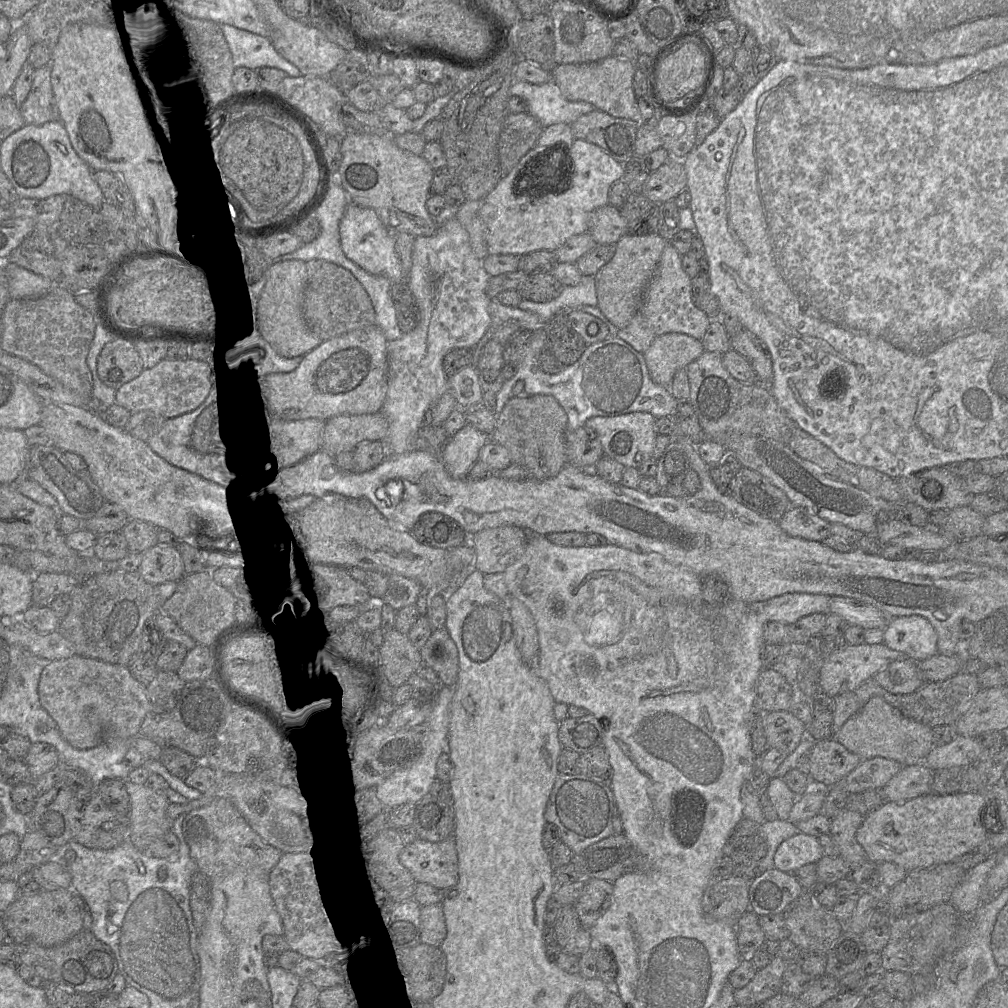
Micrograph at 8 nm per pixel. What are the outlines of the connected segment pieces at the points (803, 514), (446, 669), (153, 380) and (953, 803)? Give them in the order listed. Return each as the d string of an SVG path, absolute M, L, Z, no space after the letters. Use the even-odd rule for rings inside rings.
M800 507L789 510L778 523L792 537L822 542L831 536L829 522Z
M445 628L432 631L420 649L422 662L439 676L443 686L454 686L459 672L457 647Z
M162 359L149 369L144 369L138 377L116 390L115 402L131 413L151 410L164 418L174 418L195 410L204 401L208 383L203 377L199 360Z
M983 792L928 793L905 802L885 801L865 815L856 839L869 860L896 863L908 872L953 862L987 841L983 825L985 804Z

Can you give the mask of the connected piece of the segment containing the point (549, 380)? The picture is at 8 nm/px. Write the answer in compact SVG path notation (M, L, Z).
M545 330L531 332L534 334L525 347L525 358L520 369L503 383L496 394L497 411L512 397L514 385L521 380L524 390L520 396L551 395L558 401L567 414L568 431L585 426L586 420L594 416L648 412L656 419L666 416L674 418L678 400L669 387L651 379L643 354L618 336L609 336L606 340L588 345L574 364L565 366L556 374L549 374L541 369L539 362L540 354L546 349Z

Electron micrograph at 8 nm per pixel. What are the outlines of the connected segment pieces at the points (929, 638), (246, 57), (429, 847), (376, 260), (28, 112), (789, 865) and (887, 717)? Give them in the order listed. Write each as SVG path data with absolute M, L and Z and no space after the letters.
M918 615L891 618L884 629L883 643L916 662L937 653L937 633L931 623Z
M222 24L220 28L229 46L235 68L244 66L258 70L262 67L272 67L291 77L301 76L300 70L276 51L270 38L228 24Z
M454 836L441 842L417 839L400 853L401 864L417 883L447 891L459 881L459 866Z
M354 203L348 205L340 222L340 242L347 258L359 265L365 271L388 278L391 283L405 283L400 259L396 251L394 234L381 222L377 213L370 208Z
M47 64L34 71L30 91L19 109L26 124L39 126L52 121L53 103L51 68Z
M800 832L779 845L774 855L774 868L793 873L804 865L817 863L823 855L818 838Z
M874 696L841 727L836 740L861 759L884 757L902 766L924 762L934 747L932 730L929 726L904 716L883 698Z

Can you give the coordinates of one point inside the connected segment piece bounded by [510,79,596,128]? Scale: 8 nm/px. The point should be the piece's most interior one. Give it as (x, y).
(546, 103)

